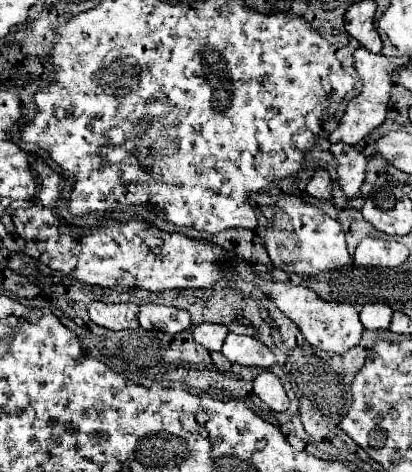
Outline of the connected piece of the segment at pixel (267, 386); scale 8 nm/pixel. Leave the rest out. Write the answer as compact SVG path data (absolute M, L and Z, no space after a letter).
M261 372L255 378L253 392L275 412L285 412L289 408L289 398L283 390L281 380L271 372Z

